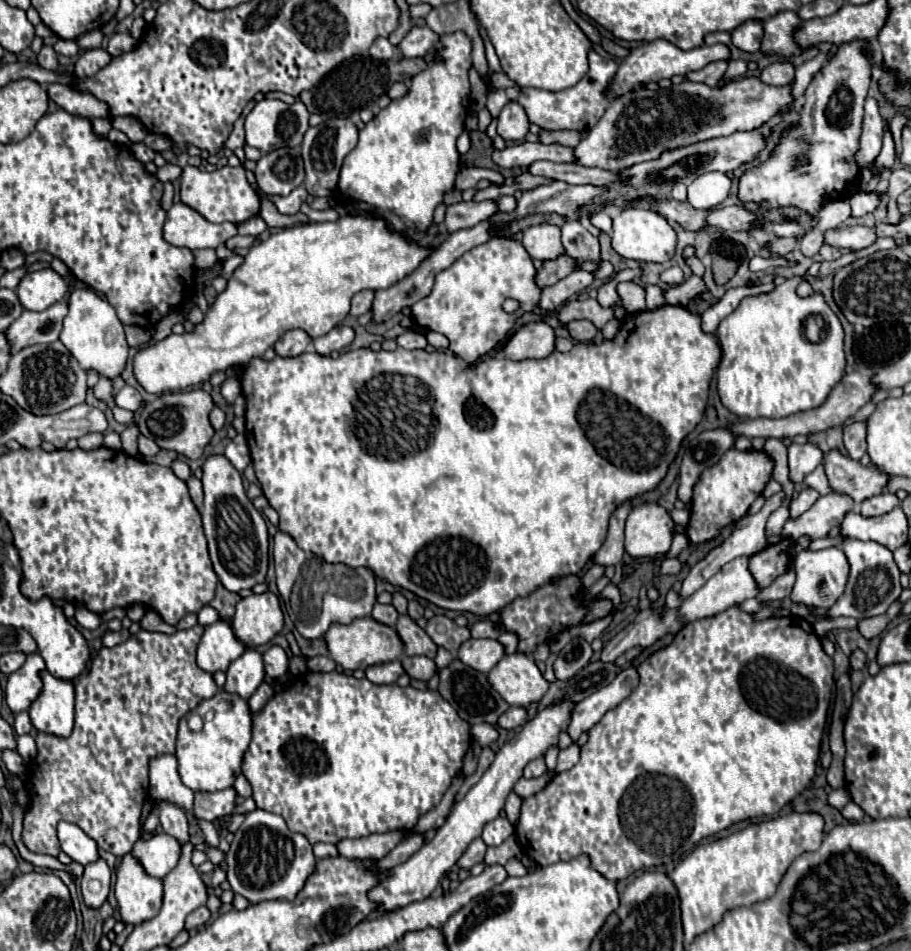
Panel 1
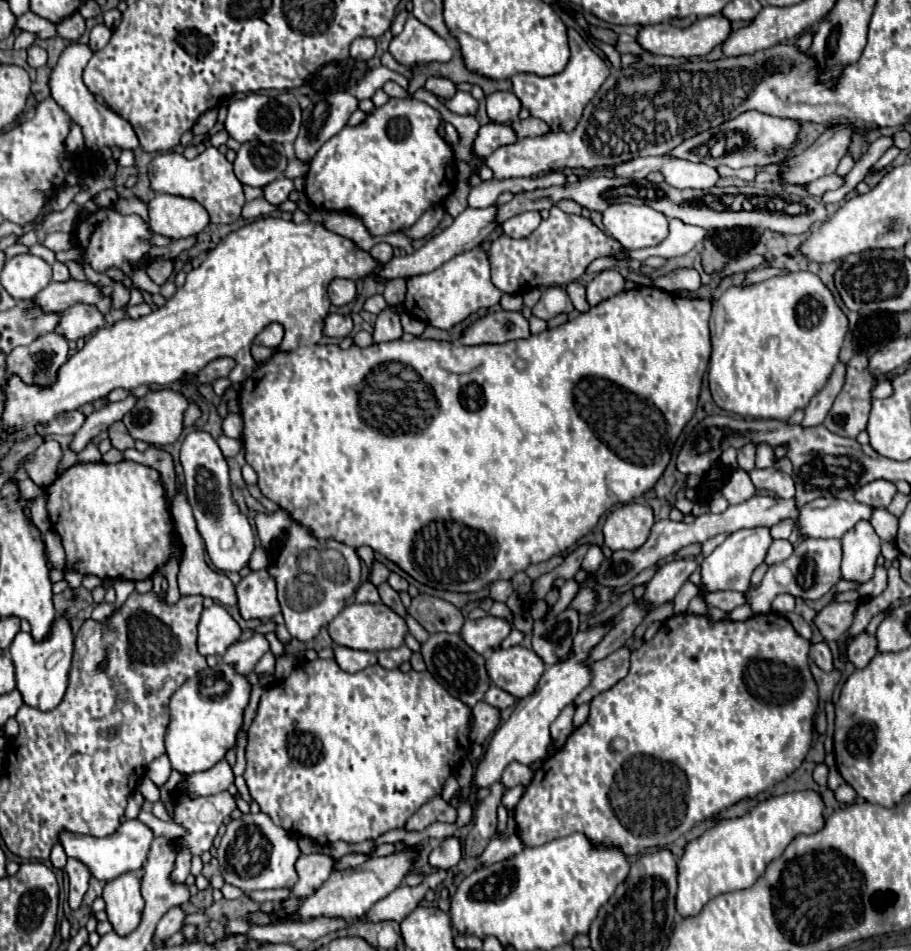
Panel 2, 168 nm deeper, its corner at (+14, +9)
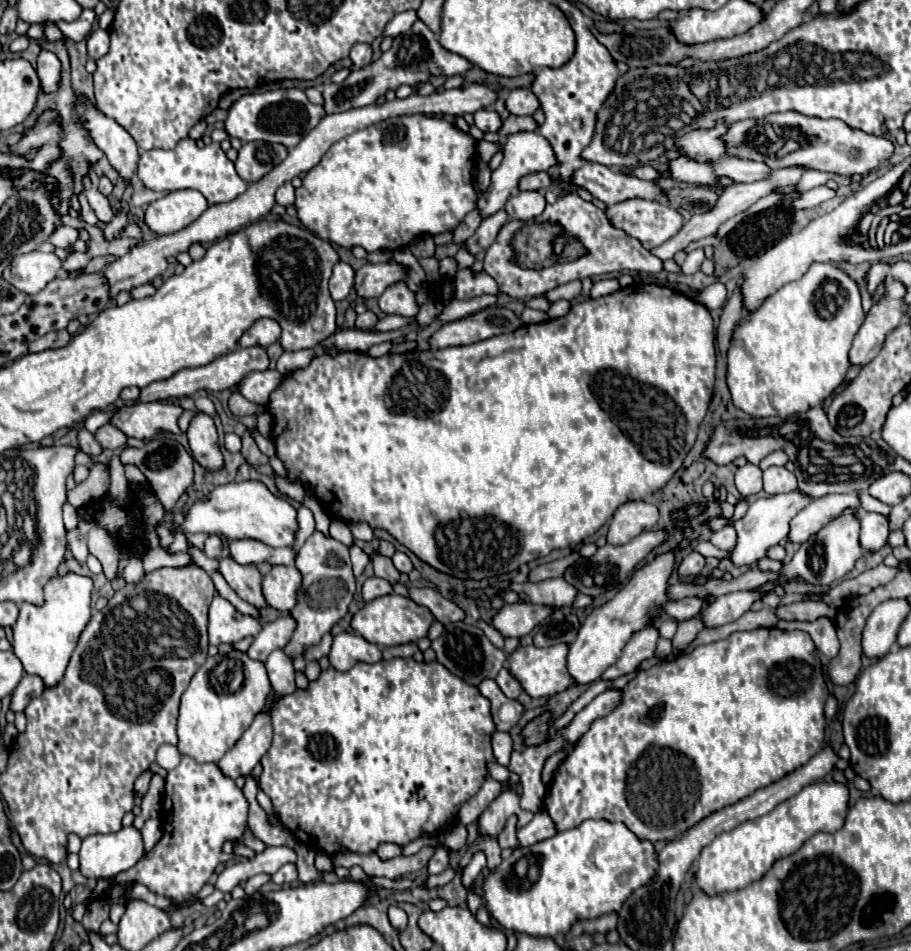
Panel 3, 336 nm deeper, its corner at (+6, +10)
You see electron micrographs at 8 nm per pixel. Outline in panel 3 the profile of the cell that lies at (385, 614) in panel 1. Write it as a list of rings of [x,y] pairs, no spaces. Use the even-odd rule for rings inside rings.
[[[368,578],[362,586],[362,596],[366,602],[374,600],[374,598],[380,598],[380,596],[386,596],[386,594],[392,594],[392,584],[384,578]]]

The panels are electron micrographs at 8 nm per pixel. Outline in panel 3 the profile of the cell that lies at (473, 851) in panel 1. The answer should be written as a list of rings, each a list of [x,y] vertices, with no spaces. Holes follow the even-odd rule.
[[[438,846],[436,854],[434,854],[432,860],[428,862],[428,874],[440,874],[440,872],[444,872],[448,866],[450,866],[450,856],[448,856],[448,852],[446,852],[442,846]]]

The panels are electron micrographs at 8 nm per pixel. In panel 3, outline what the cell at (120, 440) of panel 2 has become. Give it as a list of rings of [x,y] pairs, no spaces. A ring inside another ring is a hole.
[[[104,424],[104,428],[98,428],[94,438],[100,442],[102,448],[116,450],[116,448],[124,448],[126,446],[126,436],[118,428],[114,428],[112,424]]]

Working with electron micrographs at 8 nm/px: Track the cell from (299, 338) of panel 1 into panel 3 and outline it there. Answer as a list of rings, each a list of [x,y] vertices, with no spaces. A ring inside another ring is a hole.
[[[260,318],[256,320],[248,332],[244,332],[244,336],[240,336],[238,340],[238,348],[246,348],[246,346],[270,346],[272,342],[276,342],[280,338],[280,326],[276,320],[270,318]]]

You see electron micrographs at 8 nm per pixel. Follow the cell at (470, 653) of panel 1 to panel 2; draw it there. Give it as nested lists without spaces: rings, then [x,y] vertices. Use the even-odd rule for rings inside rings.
[[[488,615],[478,621],[468,619],[460,631],[460,637],[464,637],[464,643],[470,645],[476,653],[484,655],[490,649],[496,649],[502,643],[502,639],[510,633],[510,629],[512,625],[504,619]]]

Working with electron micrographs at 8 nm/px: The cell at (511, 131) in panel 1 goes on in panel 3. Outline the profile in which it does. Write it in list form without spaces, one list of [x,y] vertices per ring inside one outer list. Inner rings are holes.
[[[516,88],[506,94],[506,108],[516,116],[532,116],[540,108],[540,102],[530,88]]]

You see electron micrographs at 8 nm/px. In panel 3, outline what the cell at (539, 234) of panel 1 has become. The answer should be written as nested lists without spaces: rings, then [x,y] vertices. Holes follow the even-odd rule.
[[[516,190],[508,198],[504,210],[508,212],[510,218],[528,222],[528,220],[538,218],[544,212],[544,206],[546,206],[546,200],[544,200],[542,192],[536,192],[536,190],[526,190],[526,192]]]

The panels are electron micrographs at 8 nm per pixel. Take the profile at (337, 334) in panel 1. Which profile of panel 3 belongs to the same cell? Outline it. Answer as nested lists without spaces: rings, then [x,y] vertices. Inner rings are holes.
[[[366,310],[364,314],[358,316],[358,320],[356,320],[356,328],[360,328],[360,330],[372,330],[372,328],[376,326],[376,322],[378,322],[378,316],[376,316],[374,312]]]

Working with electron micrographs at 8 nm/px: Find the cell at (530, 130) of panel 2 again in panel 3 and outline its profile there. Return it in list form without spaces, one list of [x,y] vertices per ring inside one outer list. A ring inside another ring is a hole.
[[[510,114],[504,122],[502,122],[502,128],[500,128],[500,136],[506,138],[510,134],[516,134],[516,132],[530,132],[530,130],[536,130],[536,122],[532,116],[514,116]]]

